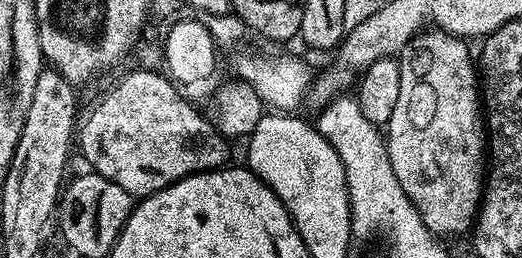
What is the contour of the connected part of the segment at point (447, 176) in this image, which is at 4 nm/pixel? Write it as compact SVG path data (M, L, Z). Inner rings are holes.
M426 29L421 32L421 41L419 35L407 44L399 52L399 101L395 101L395 113L391 113L391 121L387 124L387 142L389 145L389 156L391 157L391 169L395 169L395 177L399 177L399 185L403 185L403 193L415 205L419 217L423 217L423 225L427 227L433 236L445 237L442 235L461 235L472 228L478 208L481 205L483 192L483 164L487 159L487 139L483 134L483 119L479 114L479 78L478 68L475 66L474 56L469 56L470 44L466 40L457 38L456 35L449 35L446 31L436 29ZM429 79L429 85L435 83L435 99L425 99L423 83Z

